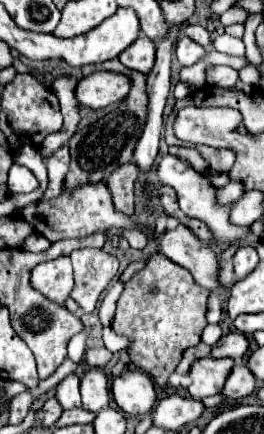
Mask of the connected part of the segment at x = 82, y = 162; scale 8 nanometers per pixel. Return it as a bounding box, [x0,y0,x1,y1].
[66,58,148,194]

